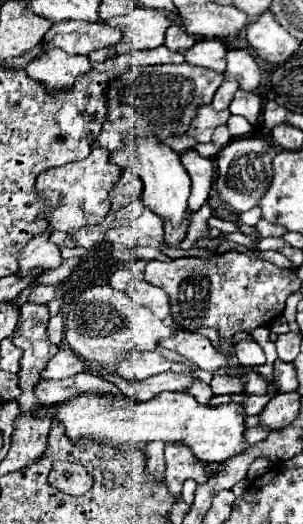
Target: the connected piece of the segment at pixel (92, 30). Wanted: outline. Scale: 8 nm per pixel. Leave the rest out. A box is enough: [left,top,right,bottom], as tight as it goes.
[43,21,121,55]

